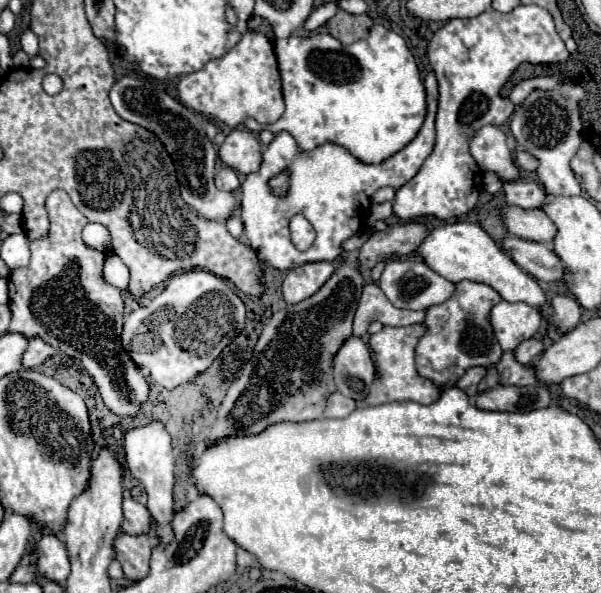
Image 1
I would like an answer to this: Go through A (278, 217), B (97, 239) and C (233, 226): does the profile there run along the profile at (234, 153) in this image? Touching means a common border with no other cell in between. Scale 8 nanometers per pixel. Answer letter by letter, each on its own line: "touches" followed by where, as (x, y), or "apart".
A: touches (259, 166)
B: apart
C: apart

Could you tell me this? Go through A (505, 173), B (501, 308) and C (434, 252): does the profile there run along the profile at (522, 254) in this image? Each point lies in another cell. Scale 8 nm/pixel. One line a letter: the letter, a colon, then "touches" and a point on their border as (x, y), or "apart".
A: apart
B: apart
C: touches (518, 265)

